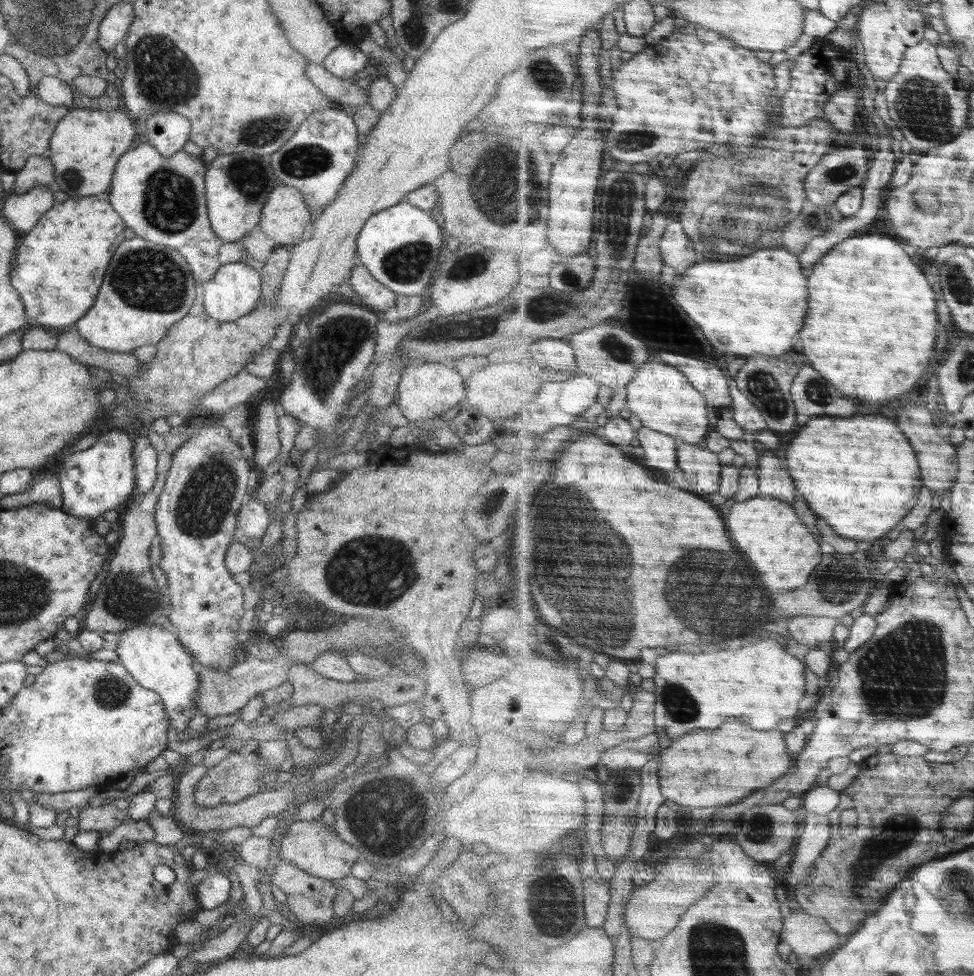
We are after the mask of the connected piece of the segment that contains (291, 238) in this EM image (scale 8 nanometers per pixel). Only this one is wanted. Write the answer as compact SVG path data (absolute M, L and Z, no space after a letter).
M278 183L270 193L270 197L262 210L259 228L278 246L293 246L303 240L304 228L311 222L312 214L313 210L309 210L309 205L296 188Z

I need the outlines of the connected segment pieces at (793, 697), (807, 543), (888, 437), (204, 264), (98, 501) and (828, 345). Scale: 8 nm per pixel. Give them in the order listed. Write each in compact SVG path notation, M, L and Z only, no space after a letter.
M748 636L748 640L744 640L744 644L732 644L730 646L730 640L728 641L728 648L724 648L724 644L721 644L724 652L708 652L708 654L686 654L686 652L674 652L674 654L668 653L666 656L659 656L657 658L657 669L655 683L655 693L657 694L656 704L656 720L657 720L657 732L659 735L670 734L670 738L680 738L684 736L684 732L694 732L698 728L720 728L728 716L738 716L742 718L746 724L752 724L756 730L772 730L772 728L778 728L778 724L784 720L784 718L795 717L797 718L798 711L800 710L800 702L804 700L806 693L806 664L796 658L794 654L790 654L786 647L782 645L782 641L778 639L770 638L770 640L762 640L762 642L752 642L752 636Z
M756 497L736 502L728 518L728 530L736 546L752 560L768 592L794 591L808 584L812 573L822 563L822 548L812 530L800 520L796 510L780 498Z
M822 416L812 420L788 446L788 468L796 480L798 492L808 500L808 504L812 502L810 508L820 518L828 520L830 526L840 532L840 536L857 541L886 539L888 532L916 508L920 502L920 490L925 484L918 456L910 440L904 436L898 422L886 416L854 416L848 420Z
M147 141L144 143L140 143L136 148L132 150L127 150L119 159L118 163L116 163L116 169L114 169L114 176L112 177L111 187L108 194L108 202L114 206L113 210L122 216L122 220L124 220L124 224L128 226L128 228L132 228L134 232L136 232L136 236L140 236L143 240L152 240L152 242L156 244L161 244L167 247L172 247L175 250L180 252L181 256L184 256L186 262L191 267L192 276L194 276L194 280L197 281L208 281L208 279L212 278L219 269L220 266L224 264L229 264L230 262L242 262L244 261L245 251L244 244L242 244L242 240L238 242L222 242L215 235L214 232L211 232L211 227L209 226L209 221L207 218L207 207L206 207L206 198L205 198L205 174L207 171L207 165L197 156L192 155L185 150L180 150L176 152L176 154L172 154L172 156L168 156L168 158L164 158L152 144Z
M108 432L100 437L100 440L86 450L72 452L60 472L60 489L64 502L60 509L66 513L72 513L76 517L88 519L94 522L108 510L117 508L129 497L136 494L136 481L133 461L133 441L127 432Z
M884 234L854 236L832 249L816 264L810 284L810 310L804 324L804 350L814 368L820 368L828 380L840 386L852 398L860 400L890 400L912 390L926 372L936 346L936 292L924 270L910 258L904 244Z

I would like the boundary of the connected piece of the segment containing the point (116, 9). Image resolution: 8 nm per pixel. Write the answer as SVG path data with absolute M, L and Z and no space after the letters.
M119 2L108 9L98 31L99 45L106 51L128 36L133 21L133 3Z

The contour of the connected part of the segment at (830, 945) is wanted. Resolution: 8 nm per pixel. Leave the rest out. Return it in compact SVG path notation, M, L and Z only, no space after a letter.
M798 910L792 915L785 918L784 934L782 938L784 941L789 942L794 947L796 954L810 954L810 956L822 956L826 952L835 952L840 949L840 944L846 940L840 940L840 933L836 928L832 927L828 920L824 917L819 917L810 914L808 911Z

